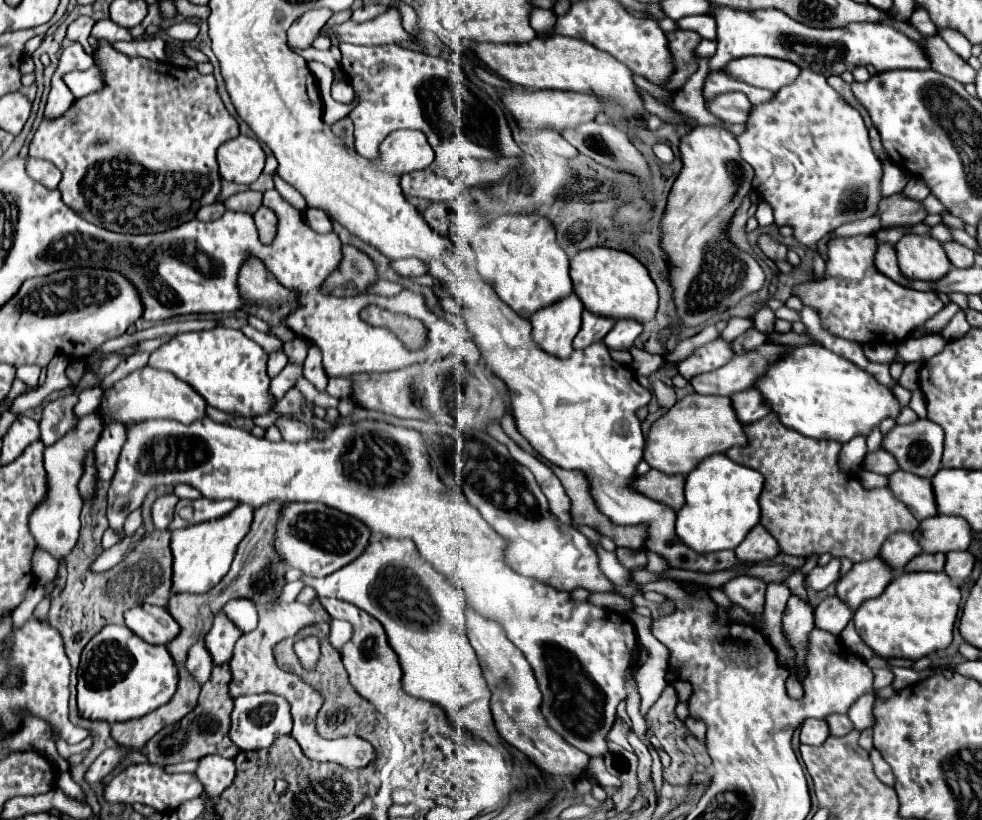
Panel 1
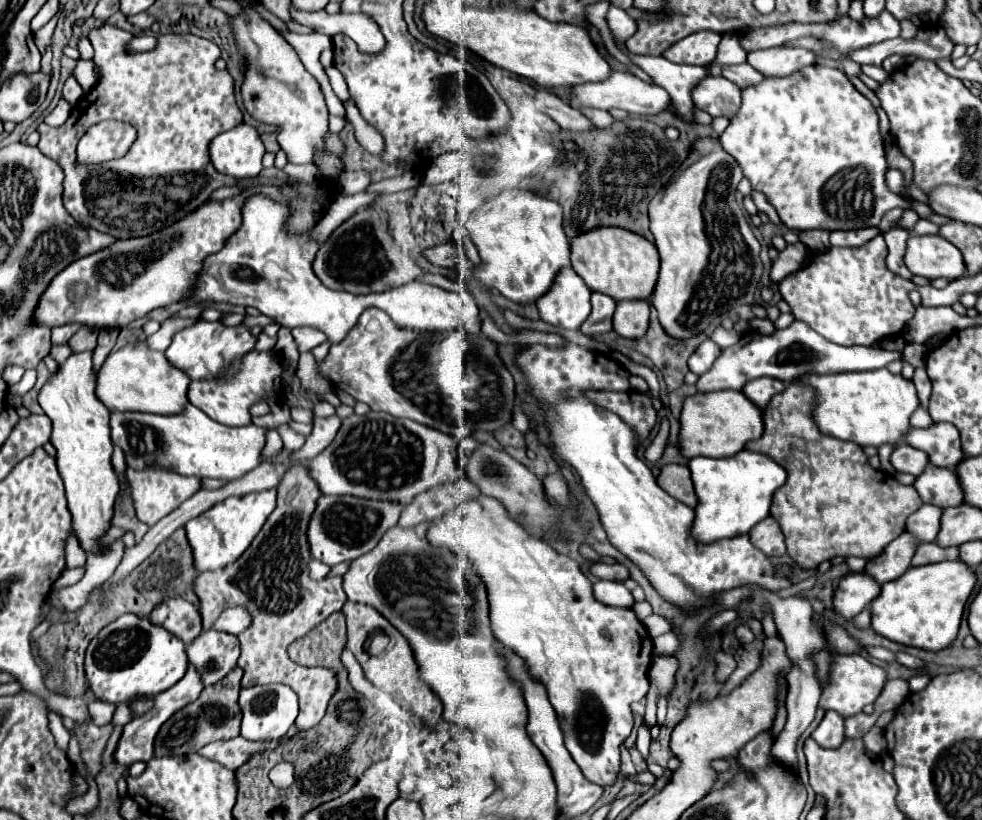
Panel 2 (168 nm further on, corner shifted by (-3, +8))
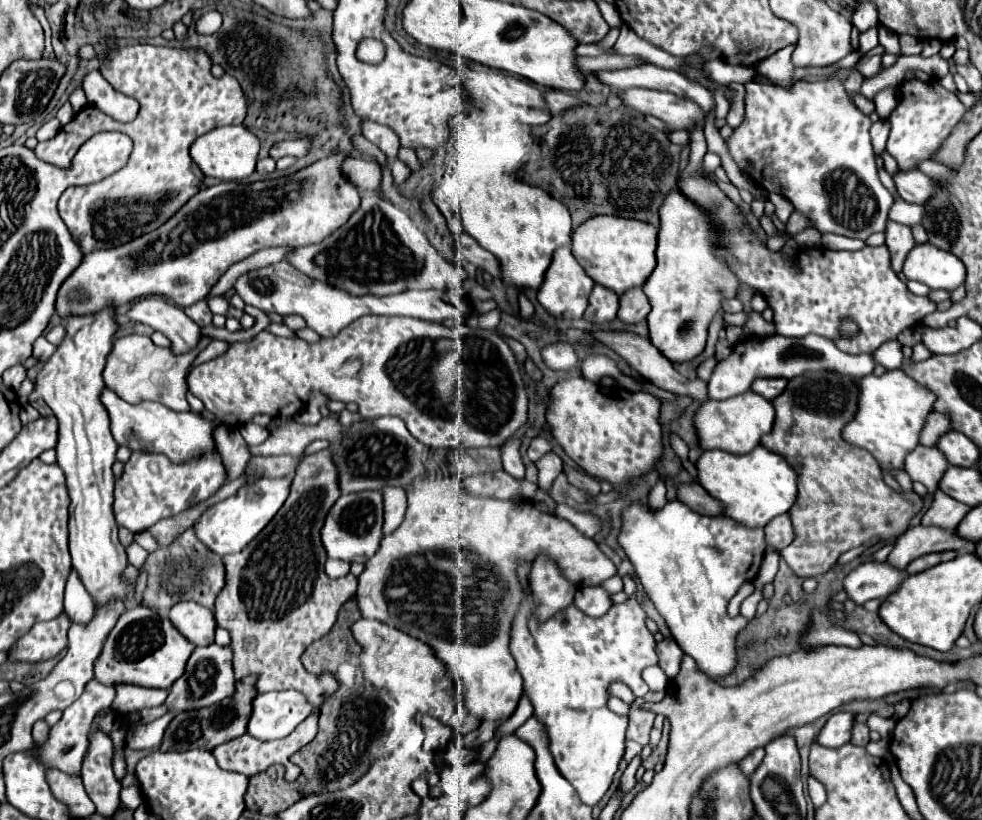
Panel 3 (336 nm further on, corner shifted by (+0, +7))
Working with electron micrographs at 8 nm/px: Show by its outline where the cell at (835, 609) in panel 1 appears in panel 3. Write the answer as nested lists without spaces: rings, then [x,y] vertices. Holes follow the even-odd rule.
[[[867,561],[855,567],[845,579],[843,589],[849,595],[849,599],[855,605],[863,605],[869,599],[885,599],[891,595],[901,579],[905,577],[903,571],[887,565],[887,563],[875,563]]]

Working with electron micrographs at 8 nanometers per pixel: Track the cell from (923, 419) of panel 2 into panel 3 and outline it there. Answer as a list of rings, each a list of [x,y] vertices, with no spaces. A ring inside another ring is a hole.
[[[929,413],[927,421],[925,421],[925,429],[921,429],[921,445],[933,447],[937,443],[937,439],[943,433],[947,433],[947,431],[951,431],[947,415],[943,415],[943,413]]]

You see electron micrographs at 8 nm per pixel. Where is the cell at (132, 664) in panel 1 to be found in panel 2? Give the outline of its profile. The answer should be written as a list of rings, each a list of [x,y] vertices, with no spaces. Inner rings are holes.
[[[122,614],[110,622],[90,642],[86,652],[86,678],[96,696],[104,702],[126,702],[136,696],[156,696],[174,686],[188,668],[184,642],[170,634],[166,628],[152,624],[150,618],[136,614]]]

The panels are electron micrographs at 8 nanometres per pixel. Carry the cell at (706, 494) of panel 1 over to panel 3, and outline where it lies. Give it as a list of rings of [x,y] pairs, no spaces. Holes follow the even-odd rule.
[[[761,445],[747,455],[705,451],[697,461],[697,479],[713,499],[723,503],[723,517],[753,529],[765,527],[773,517],[787,513],[797,495],[797,475],[791,465]]]

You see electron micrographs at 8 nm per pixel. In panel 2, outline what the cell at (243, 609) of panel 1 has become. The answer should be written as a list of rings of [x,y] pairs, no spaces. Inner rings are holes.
[[[228,608],[222,612],[222,616],[214,622],[212,628],[238,636],[240,632],[244,632],[244,628],[248,628],[248,624],[250,624],[250,616],[248,612],[244,612],[244,608]]]

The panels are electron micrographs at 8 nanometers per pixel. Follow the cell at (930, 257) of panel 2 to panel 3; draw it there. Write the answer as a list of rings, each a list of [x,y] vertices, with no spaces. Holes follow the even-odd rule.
[[[915,245],[905,263],[903,273],[907,279],[929,285],[931,289],[953,291],[965,281],[965,265],[957,255],[937,249],[935,245]]]

